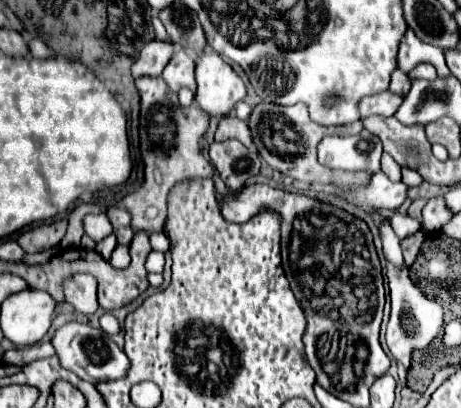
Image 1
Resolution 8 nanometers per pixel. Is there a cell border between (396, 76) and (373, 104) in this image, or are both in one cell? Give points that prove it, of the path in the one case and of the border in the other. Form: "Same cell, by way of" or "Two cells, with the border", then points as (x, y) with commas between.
Two cells, with the border (388, 90), (391, 90), (393, 93), (398, 93), (404, 96)

